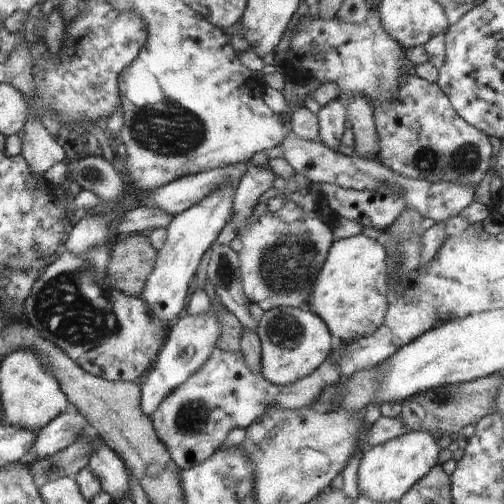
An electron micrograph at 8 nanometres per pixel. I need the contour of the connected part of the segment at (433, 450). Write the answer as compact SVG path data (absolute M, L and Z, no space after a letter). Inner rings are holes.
M408 431L380 445L362 452L357 471L358 492L374 502L399 502L399 500L438 462L440 448L428 432Z

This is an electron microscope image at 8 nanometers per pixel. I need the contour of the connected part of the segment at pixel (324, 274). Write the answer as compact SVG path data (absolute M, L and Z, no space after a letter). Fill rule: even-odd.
M362 233L338 239L327 254L306 308L312 309L327 324L335 343L350 343L372 336L387 318L390 292L388 270L387 249L379 240Z

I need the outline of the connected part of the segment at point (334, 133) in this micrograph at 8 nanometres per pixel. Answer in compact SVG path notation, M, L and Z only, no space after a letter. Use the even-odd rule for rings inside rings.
M336 98L324 104L317 113L320 140L336 151L346 129L347 107L344 100Z

